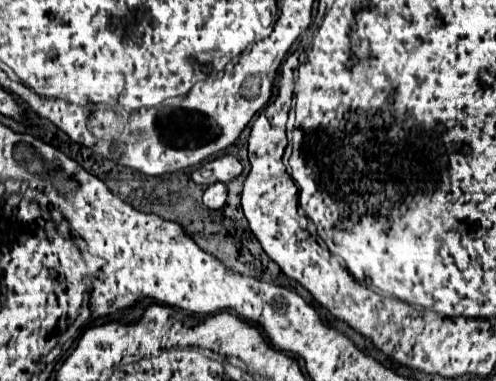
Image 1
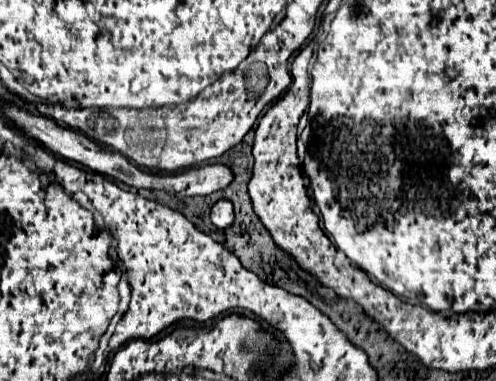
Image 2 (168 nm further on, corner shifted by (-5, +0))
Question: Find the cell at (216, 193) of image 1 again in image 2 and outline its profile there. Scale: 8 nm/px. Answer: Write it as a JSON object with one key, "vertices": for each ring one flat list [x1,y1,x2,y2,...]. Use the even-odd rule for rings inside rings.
{"vertices":[[219,199,213,207,211,207,211,221,215,227,225,229,233,223,233,203,229,199]]}

